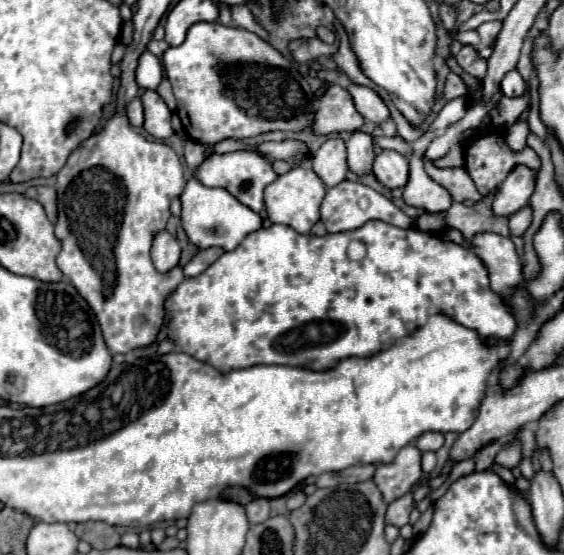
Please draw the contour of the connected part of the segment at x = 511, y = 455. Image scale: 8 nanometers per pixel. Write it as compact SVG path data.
M512 442L508 448L500 450L494 464L498 466L504 466L504 468L516 468L520 464L522 456L520 456L520 444L518 442Z

